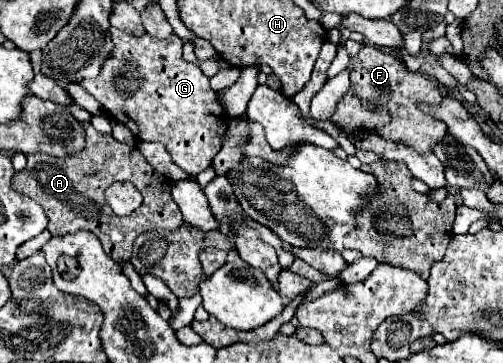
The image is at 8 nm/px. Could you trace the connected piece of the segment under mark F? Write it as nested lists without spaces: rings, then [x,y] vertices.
[[[363,46],[359,50],[359,54],[349,60],[347,68],[351,74],[351,88],[355,90],[355,94],[359,94],[365,100],[373,100],[377,104],[383,104],[391,112],[391,124],[377,130],[377,134],[381,138],[405,142],[407,146],[415,148],[419,154],[433,152],[433,146],[439,144],[441,138],[447,134],[447,126],[441,120],[419,112],[415,104],[419,100],[429,102],[429,104],[441,102],[443,94],[441,94],[435,80],[429,80],[427,76],[423,76],[419,72],[417,74],[409,72],[399,58],[385,54],[385,52],[377,50],[375,46]]]

